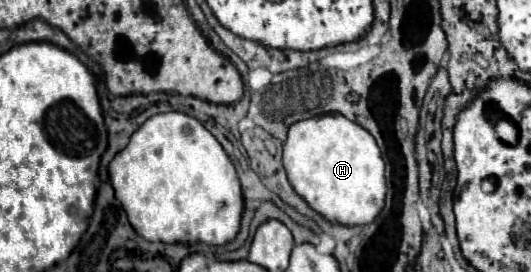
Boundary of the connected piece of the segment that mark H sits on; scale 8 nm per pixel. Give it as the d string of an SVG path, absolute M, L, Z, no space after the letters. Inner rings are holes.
M338 112L292 124L284 142L282 162L292 188L332 222L346 226L368 224L384 206L386 180L380 148L366 128Z

